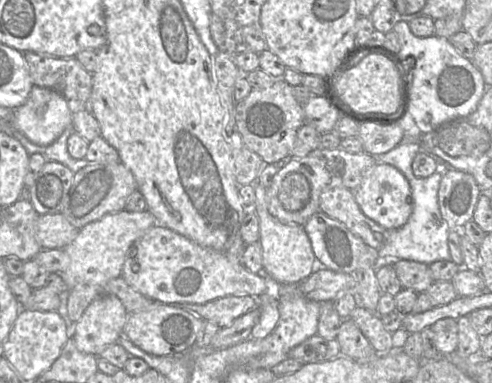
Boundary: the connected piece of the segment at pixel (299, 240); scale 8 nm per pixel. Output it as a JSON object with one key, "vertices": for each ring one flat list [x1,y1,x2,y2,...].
{"vertices":[[258,182,254,183,255,192,255,212,259,218,259,241,262,247,262,266,263,277,265,275,279,284,299,284,307,279,313,271,317,268,324,268,319,266,317,259,313,253,310,240,302,226,296,224,284,224,273,217,267,208,266,202,266,188]]}

